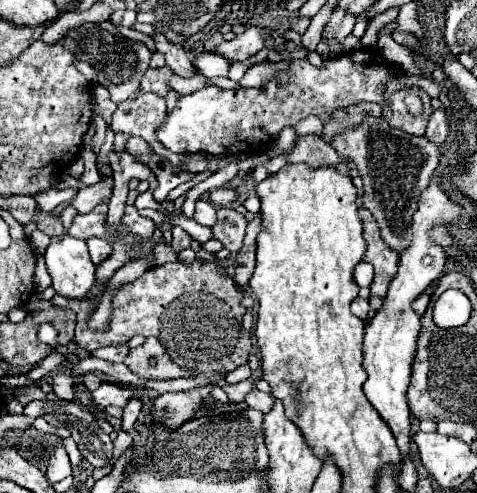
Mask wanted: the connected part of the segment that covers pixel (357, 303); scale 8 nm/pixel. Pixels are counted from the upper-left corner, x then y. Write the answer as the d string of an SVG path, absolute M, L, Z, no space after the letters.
M356 298L356 300L352 302L352 312L354 312L356 316L360 316L364 322L368 322L368 320L370 320L370 318L368 318L368 310L370 310L370 306L368 306L368 300Z

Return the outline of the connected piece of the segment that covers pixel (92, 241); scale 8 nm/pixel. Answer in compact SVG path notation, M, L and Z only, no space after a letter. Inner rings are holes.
M88 238L86 244L88 244L90 258L92 258L94 264L100 264L100 262L106 260L106 258L110 256L110 252L112 252L112 246L110 246L106 240L102 240L102 238Z

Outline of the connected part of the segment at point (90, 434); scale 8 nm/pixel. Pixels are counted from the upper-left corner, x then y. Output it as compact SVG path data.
M56 398L32 400L30 404L24 406L24 414L32 416L32 418L44 416L52 426L72 430L72 438L74 438L74 442L78 444L78 450L82 452L82 458L84 458L86 462L90 462L94 468L104 468L104 466L114 458L114 454L112 454L114 444L112 444L110 436L108 436L106 432L102 432L102 428L98 426L96 418L92 416L92 412L86 410L86 408L82 408L78 402L62 402L62 400L56 400Z

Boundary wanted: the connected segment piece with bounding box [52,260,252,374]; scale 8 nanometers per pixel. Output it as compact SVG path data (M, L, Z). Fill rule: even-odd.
M194 260L192 264L166 262L164 266L154 266L134 282L120 288L112 300L114 314L108 332L92 332L86 326L88 318L96 310L98 300L70 300L56 294L52 302L76 312L78 324L74 342L82 350L92 352L102 346L126 344L136 334L156 336L174 364L196 374L212 370L230 372L248 362L252 342L250 334L242 326L242 316L248 312L248 308L242 304L242 298L244 294L236 288L232 276L220 274L216 262Z

